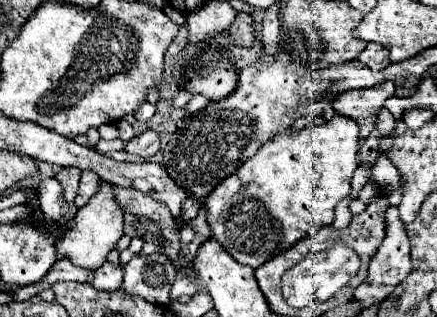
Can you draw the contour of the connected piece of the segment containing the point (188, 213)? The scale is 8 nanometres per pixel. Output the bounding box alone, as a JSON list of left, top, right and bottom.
[181,197,199,223]

